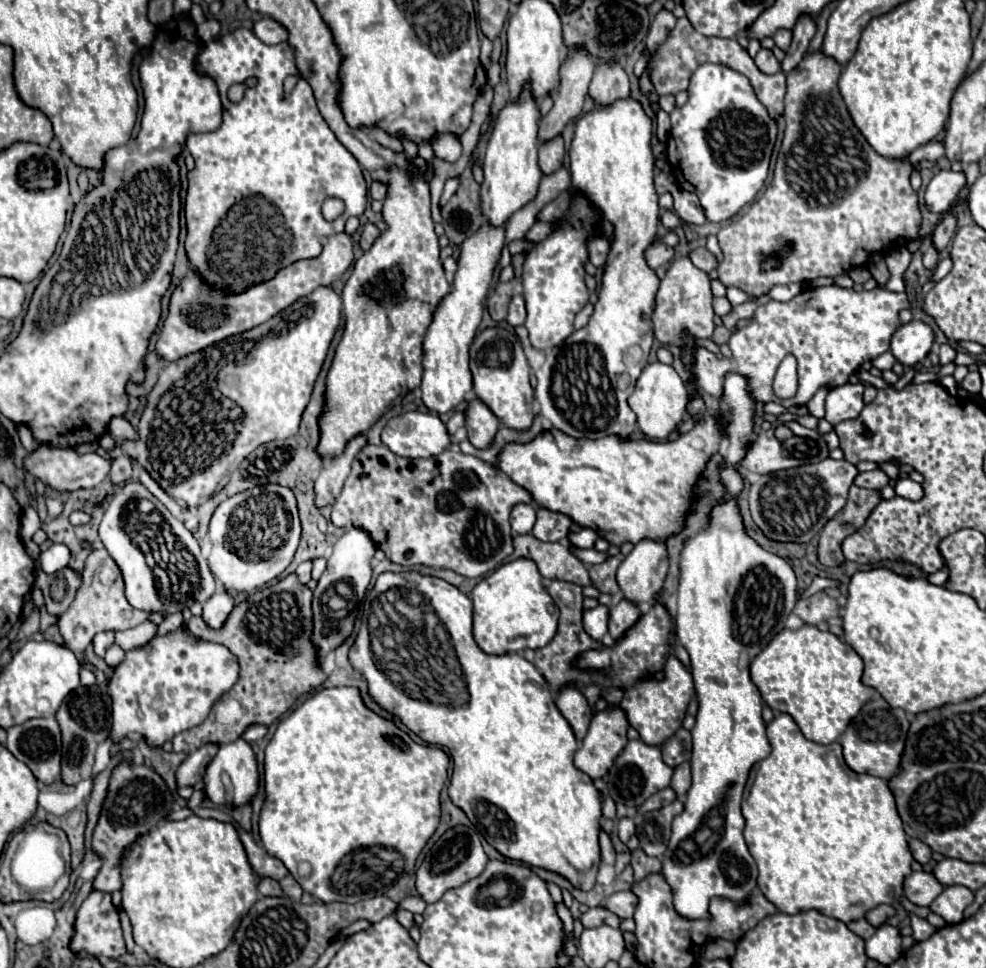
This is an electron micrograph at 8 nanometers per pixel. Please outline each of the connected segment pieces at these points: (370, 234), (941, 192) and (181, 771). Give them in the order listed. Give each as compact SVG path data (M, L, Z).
M372 223L364 225L364 227L362 227L362 237L360 237L360 247L362 247L364 251L368 251L370 245L376 241L378 235L380 235L380 229L378 229L376 225L372 225Z
M938 171L926 187L924 207L932 213L944 213L964 187L966 187L966 177L962 171L960 173Z
M208 743L200 749L196 749L194 753L190 753L186 757L186 761L178 767L176 771L176 781L178 781L178 787L186 787L186 785L194 785L198 783L204 773L206 773L206 765L214 759L214 755L218 753L218 747L214 743Z

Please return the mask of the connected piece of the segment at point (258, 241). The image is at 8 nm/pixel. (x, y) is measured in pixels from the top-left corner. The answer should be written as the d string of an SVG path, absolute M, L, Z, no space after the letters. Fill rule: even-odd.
M236 29L234 33L214 39L202 47L198 55L198 71L210 75L218 83L224 117L220 129L212 133L194 133L186 141L186 149L196 161L196 169L188 173L190 185L184 203L188 225L186 253L204 281L240 293L252 283L274 277L278 269L298 259L318 257L322 251L320 239L324 235L342 233L346 217L360 217L364 213L368 189L360 163L336 139L320 115L308 81L298 79L292 93L288 97L284 95L284 79L288 75L300 77L294 49L288 43L266 45L250 29ZM252 75L258 77L258 85L246 89L240 103L232 103L228 99L230 85L242 83ZM326 197L338 197L346 205L346 211L332 223L328 223L320 213Z

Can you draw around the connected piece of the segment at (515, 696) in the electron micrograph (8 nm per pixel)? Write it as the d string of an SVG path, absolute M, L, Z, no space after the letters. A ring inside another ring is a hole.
M402 571L402 573L382 573L374 585L372 591L366 593L362 601L362 621L360 631L354 641L354 645L348 651L348 659L352 667L362 673L364 681L368 683L370 697L388 713L398 717L412 733L416 733L424 743L436 745L440 749L446 749L454 761L454 771L448 787L448 795L458 805L468 819L474 823L474 827L484 835L484 839L494 845L504 857L516 859L534 867L544 867L548 871L560 873L570 883L582 891L588 891L596 883L596 873L600 865L600 847L598 847L598 833L600 833L600 819L602 819L602 801L600 793L596 791L592 779L584 775L580 769L574 767L574 733L568 725L568 721L562 717L562 713L556 709L552 701L550 687L546 679L540 675L540 671L528 663L520 653L504 653L504 655L488 655L484 653L474 637L472 637L472 601L466 593L462 593L458 587L446 583L440 577L420 575L416 571Z

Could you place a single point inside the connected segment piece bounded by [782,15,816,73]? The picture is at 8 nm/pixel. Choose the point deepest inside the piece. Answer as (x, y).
(804, 30)

